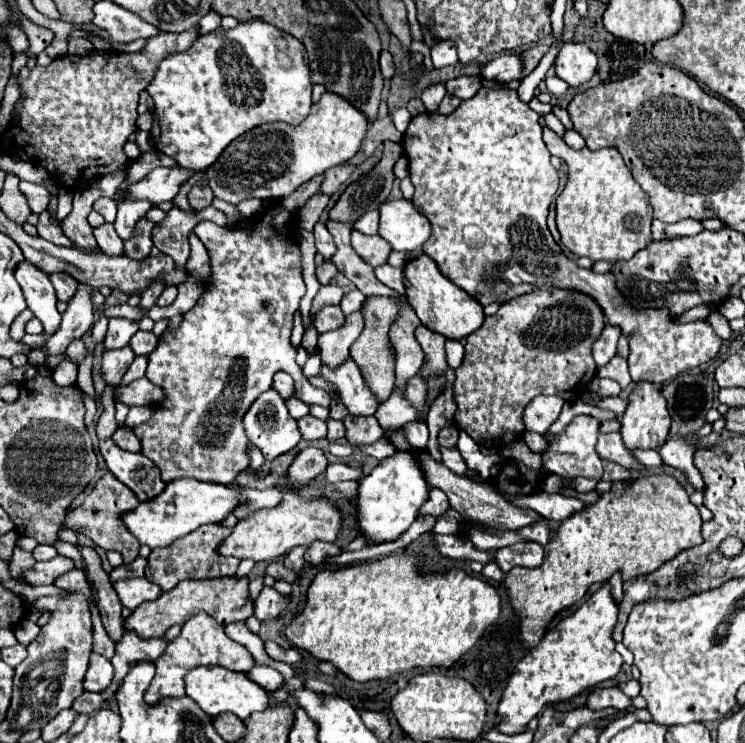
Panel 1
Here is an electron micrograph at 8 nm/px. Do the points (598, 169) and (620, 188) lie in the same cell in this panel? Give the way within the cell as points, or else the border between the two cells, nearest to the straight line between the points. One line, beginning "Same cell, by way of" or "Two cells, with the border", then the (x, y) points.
Same cell, by way of (609, 179)

